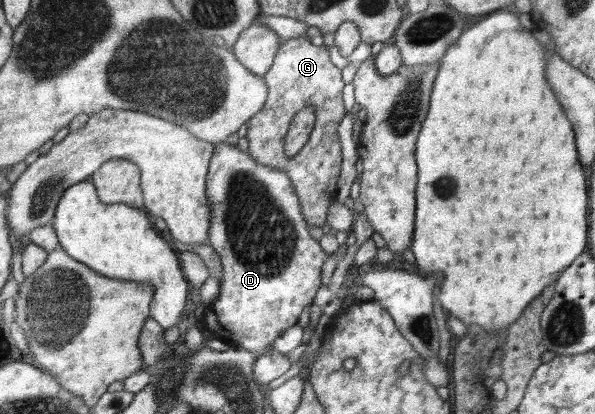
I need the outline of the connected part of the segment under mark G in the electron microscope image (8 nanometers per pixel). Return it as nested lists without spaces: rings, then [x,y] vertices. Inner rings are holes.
[[[306,37],[287,39],[285,44],[279,46],[272,66],[263,77],[268,89],[264,106],[252,116],[242,132],[249,142],[248,153],[258,164],[278,168],[290,178],[301,213],[310,227],[325,225],[328,207],[337,198],[342,162],[337,128],[348,112],[343,103],[345,83],[341,71],[330,61],[325,45],[315,46]],[[307,106],[314,109],[315,125],[302,149],[293,157],[287,157],[284,138],[288,126],[294,115]]]

